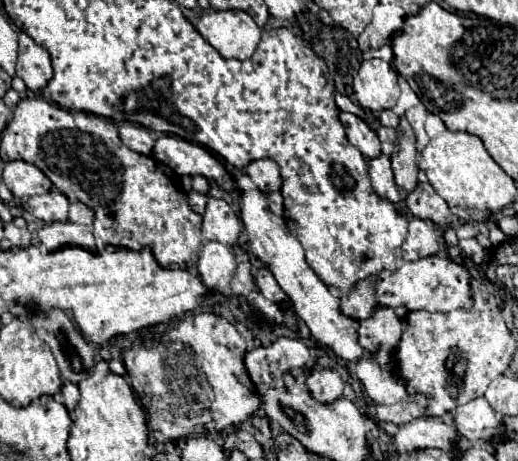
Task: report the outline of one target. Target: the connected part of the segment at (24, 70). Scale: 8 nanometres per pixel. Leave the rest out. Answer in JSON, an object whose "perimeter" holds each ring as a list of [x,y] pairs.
{"perimeter":[[[18,33],[16,75],[30,91],[40,91],[52,79],[52,63],[48,51],[34,43],[26,33]]]}

